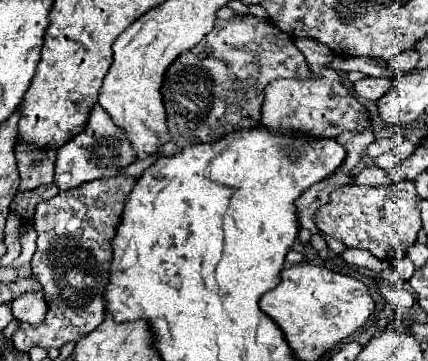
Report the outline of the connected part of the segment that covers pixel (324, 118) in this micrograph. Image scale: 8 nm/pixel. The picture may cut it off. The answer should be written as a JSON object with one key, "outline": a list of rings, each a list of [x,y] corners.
{"outline":[[[295,40],[295,46],[305,54],[311,70],[311,78],[303,78],[303,80],[277,78],[269,82],[269,86],[265,88],[261,124],[265,124],[273,132],[277,130],[301,132],[319,138],[337,138],[343,130],[361,132],[369,124],[369,120],[363,120],[365,108],[345,86],[347,82],[345,76],[335,68],[331,68],[331,62],[335,58],[333,50],[315,40]]]}

